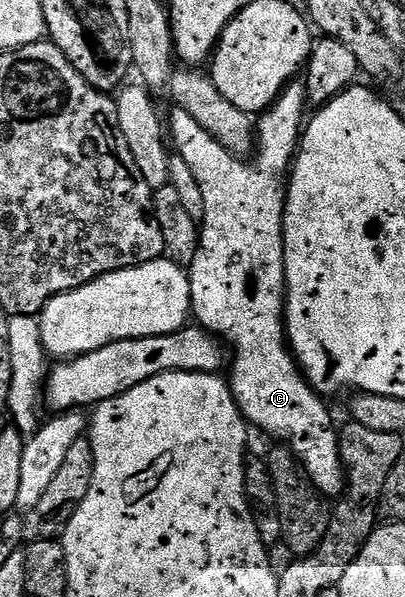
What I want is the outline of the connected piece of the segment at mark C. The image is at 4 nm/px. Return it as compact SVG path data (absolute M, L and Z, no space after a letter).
M298 82L287 84L277 102L257 117L256 155L251 160L234 156L224 150L224 146L220 146L220 142L216 142L216 138L212 138L212 134L208 134L208 130L204 130L204 126L200 126L200 122L192 118L192 114L179 107L175 107L173 111L170 120L168 116L169 139L173 147L174 144L178 147L175 148L177 155L184 158L189 169L195 174L204 196L204 216L200 221L196 258L188 266L193 319L198 319L195 321L218 337L232 353L228 364L230 393L238 401L238 408L247 421L253 427L255 424L260 431L275 436L278 439L275 441L290 448L310 475L310 481L318 487L323 496L341 497L346 491L348 481L338 445L340 432L336 424L334 428L334 420L326 409L327 401L307 382L290 350L284 319L286 267L282 245L282 213L286 211L288 173L300 148L304 117L308 112L306 89Z

